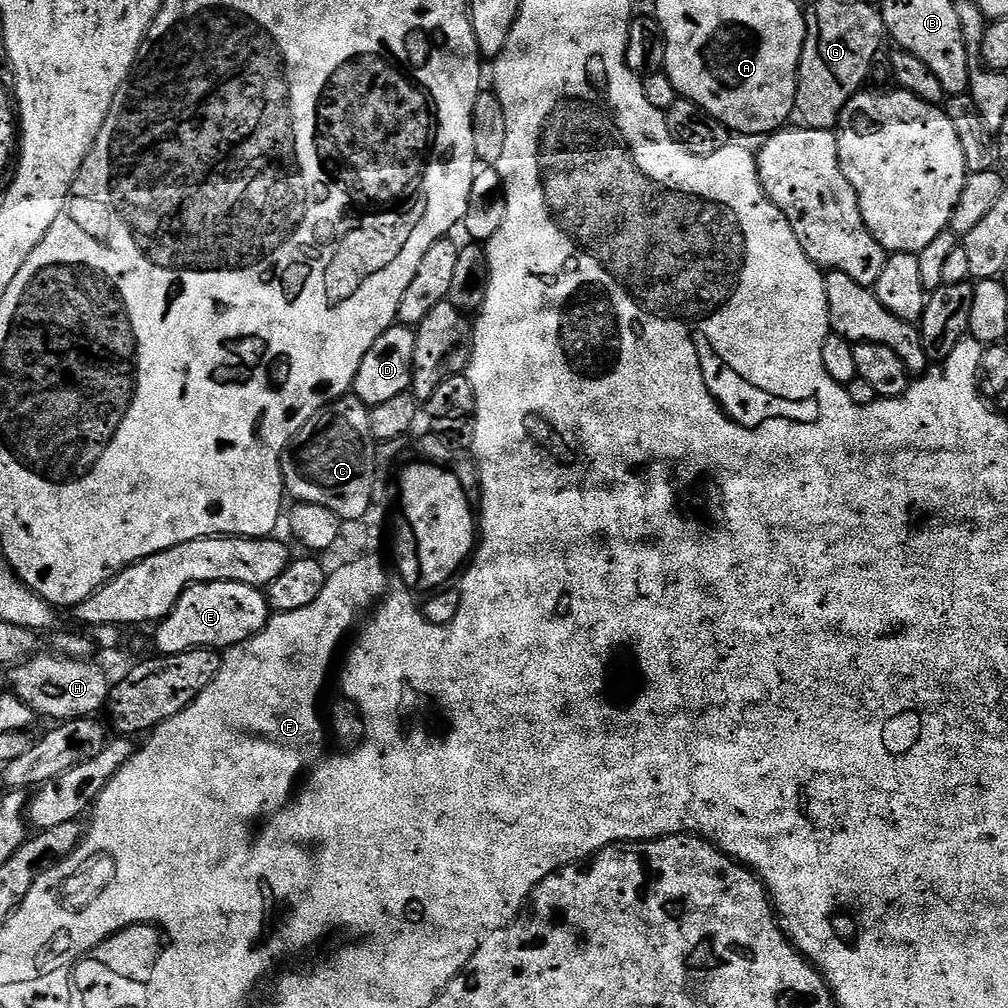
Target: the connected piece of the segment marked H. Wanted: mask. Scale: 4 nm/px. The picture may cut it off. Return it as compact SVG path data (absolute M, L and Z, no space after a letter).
M37 654L31 656L22 664L17 664L7 673L8 680L12 683L11 695L17 696L37 717L49 716L52 722L63 722L66 720L76 720L79 716L95 717L96 712L105 707L108 703L110 691L110 679L102 669L92 660L71 660L65 656L55 654Z

